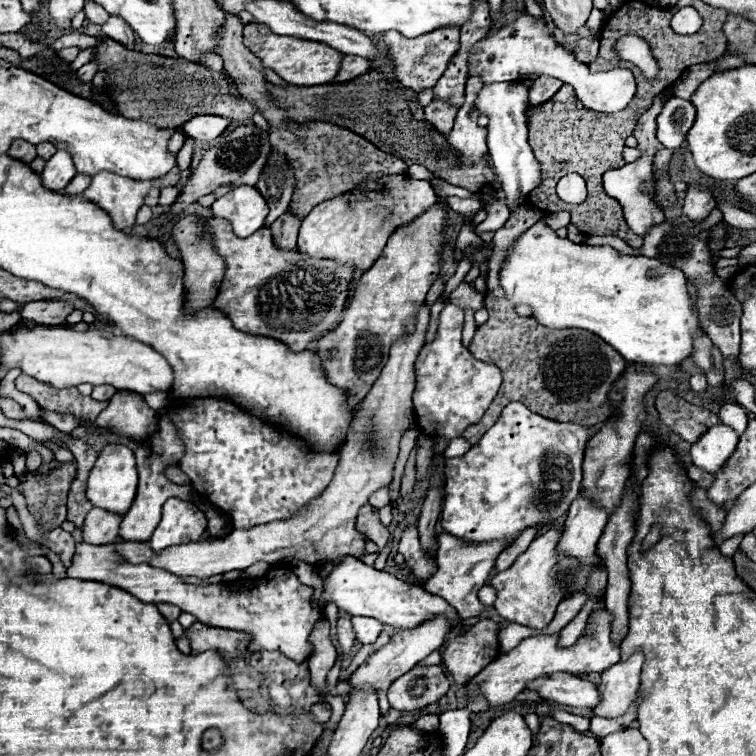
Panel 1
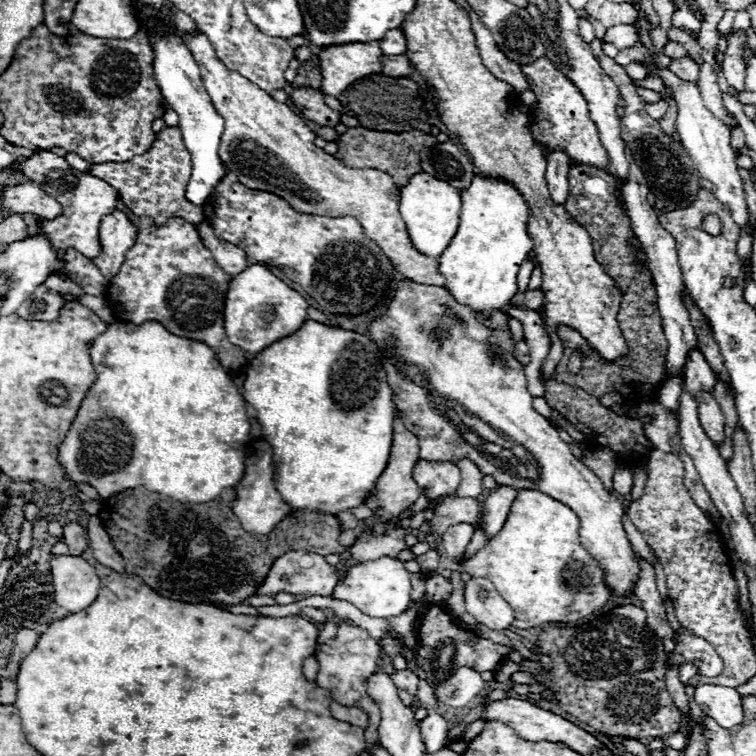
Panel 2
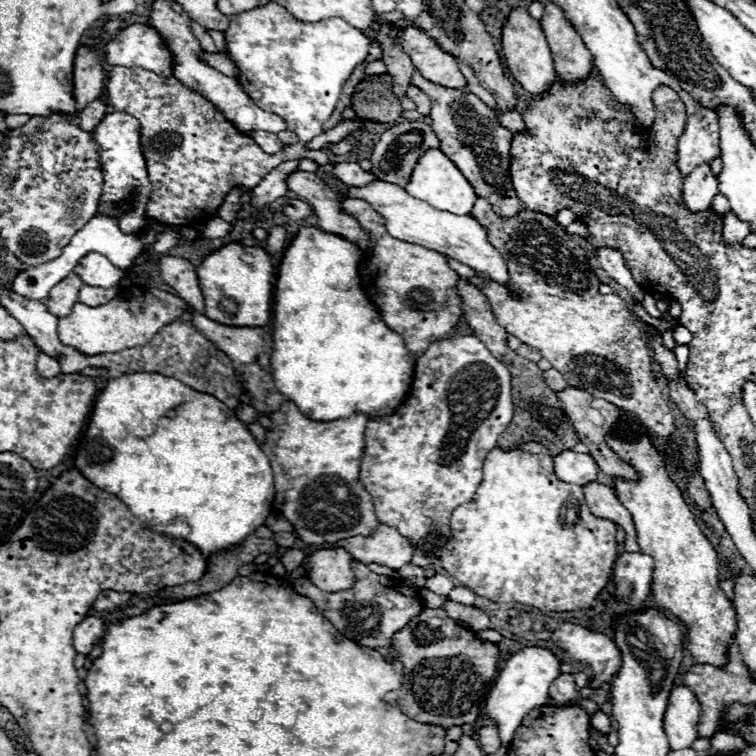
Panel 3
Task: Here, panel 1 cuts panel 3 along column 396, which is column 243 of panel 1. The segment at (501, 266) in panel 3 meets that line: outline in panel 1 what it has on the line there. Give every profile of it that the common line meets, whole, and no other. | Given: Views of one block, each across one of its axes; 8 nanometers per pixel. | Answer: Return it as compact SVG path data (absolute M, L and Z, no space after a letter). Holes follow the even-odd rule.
M240 186L216 200L210 212L212 218L228 220L238 238L248 238L264 226L268 206L254 186Z

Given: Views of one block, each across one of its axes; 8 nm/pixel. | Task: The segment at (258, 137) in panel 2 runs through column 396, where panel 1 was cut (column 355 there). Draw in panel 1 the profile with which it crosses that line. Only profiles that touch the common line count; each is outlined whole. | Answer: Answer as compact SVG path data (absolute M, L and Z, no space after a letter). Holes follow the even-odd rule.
M384 176L374 182L362 182L352 192L340 194L332 200L326 200L318 204L300 226L298 234L298 250L304 254L310 254L312 258L332 258L342 264L350 264L354 270L368 270L378 258L382 248L386 246L390 234L404 222L410 222L418 214L426 212L430 206L434 206L438 196L434 194L432 186L426 180L412 180L410 176Z

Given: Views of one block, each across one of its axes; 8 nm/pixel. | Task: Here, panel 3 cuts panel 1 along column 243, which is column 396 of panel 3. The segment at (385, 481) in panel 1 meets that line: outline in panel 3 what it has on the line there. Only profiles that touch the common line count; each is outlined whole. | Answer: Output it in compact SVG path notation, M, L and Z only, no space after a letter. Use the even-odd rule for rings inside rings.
M384 524L378 526L374 536L348 538L346 542L338 542L336 546L346 548L352 554L352 558L362 564L376 562L394 570L408 564L414 554L414 548L408 542L408 538L404 538L396 528Z

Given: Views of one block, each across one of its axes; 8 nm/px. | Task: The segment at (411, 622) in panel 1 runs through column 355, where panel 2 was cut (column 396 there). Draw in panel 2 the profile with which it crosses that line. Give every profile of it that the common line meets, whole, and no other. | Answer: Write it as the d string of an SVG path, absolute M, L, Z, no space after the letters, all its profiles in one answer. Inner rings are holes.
M378 558L374 562L362 562L352 566L346 578L334 588L334 598L354 604L366 616L390 618L402 614L408 608L410 590L410 574L406 572L404 562L398 558Z

